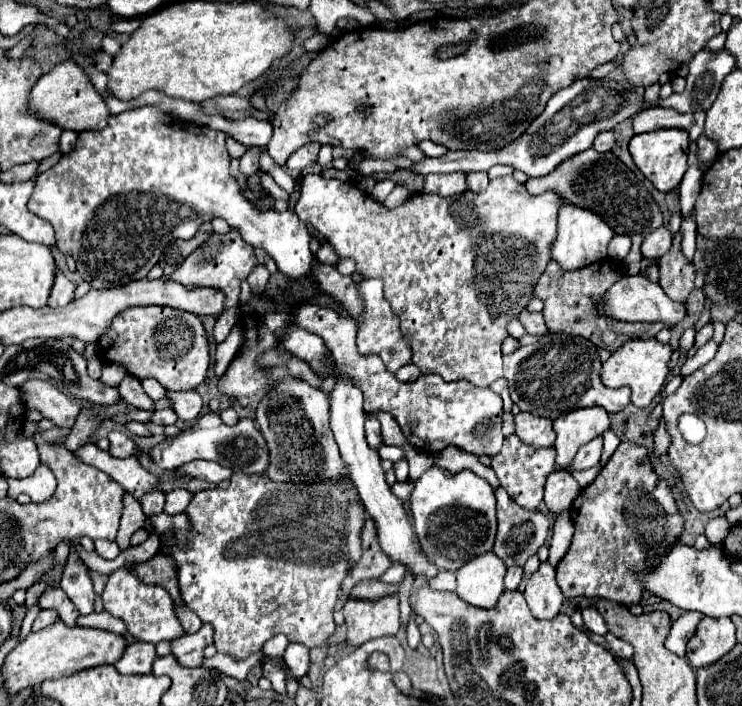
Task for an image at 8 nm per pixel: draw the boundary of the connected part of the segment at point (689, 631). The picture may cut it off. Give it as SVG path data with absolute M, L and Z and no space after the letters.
M685 612L679 620L675 620L665 640L667 650L671 650L677 656L685 656L685 646L693 636L693 632L697 630L697 624L701 622L701 618L703 618L701 612Z

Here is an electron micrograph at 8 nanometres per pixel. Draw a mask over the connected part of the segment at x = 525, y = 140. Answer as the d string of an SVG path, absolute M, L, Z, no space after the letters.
M583 78L583 80L573 82L569 88L563 88L561 92L557 92L557 96L551 96L549 104L545 106L545 112L541 112L541 116L537 116L529 124L525 134L521 134L517 140L513 140L505 148L497 148L493 152L451 150L445 156L425 158L417 162L417 168L413 170L427 176L431 172L457 172L457 170L475 172L475 170L489 170L495 164L507 164L525 172L527 176L545 176L565 158L591 148L599 132L611 130L617 122L629 118L639 108L647 108L647 102L639 106L637 92L631 84L627 86L627 82Z

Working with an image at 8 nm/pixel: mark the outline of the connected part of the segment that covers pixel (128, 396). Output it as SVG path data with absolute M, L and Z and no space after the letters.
M129 376L129 378L125 378L125 380L121 382L119 394L121 394L121 398L123 398L125 402L129 402L129 404L135 406L135 408L153 410L153 400L143 392L141 384L139 384L133 376Z

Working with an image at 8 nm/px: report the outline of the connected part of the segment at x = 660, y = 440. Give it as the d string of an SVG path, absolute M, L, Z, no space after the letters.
M661 420L657 432L655 432L655 450L653 450L653 456L663 456L667 452L667 446L669 446L669 434L665 432L665 422Z

